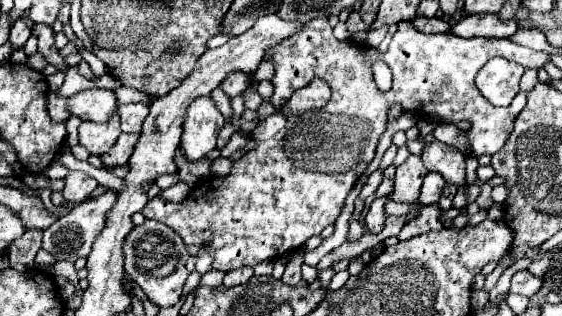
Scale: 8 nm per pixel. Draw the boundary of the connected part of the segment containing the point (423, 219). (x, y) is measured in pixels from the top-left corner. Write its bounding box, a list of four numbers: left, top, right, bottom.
[398,203,442,241]

